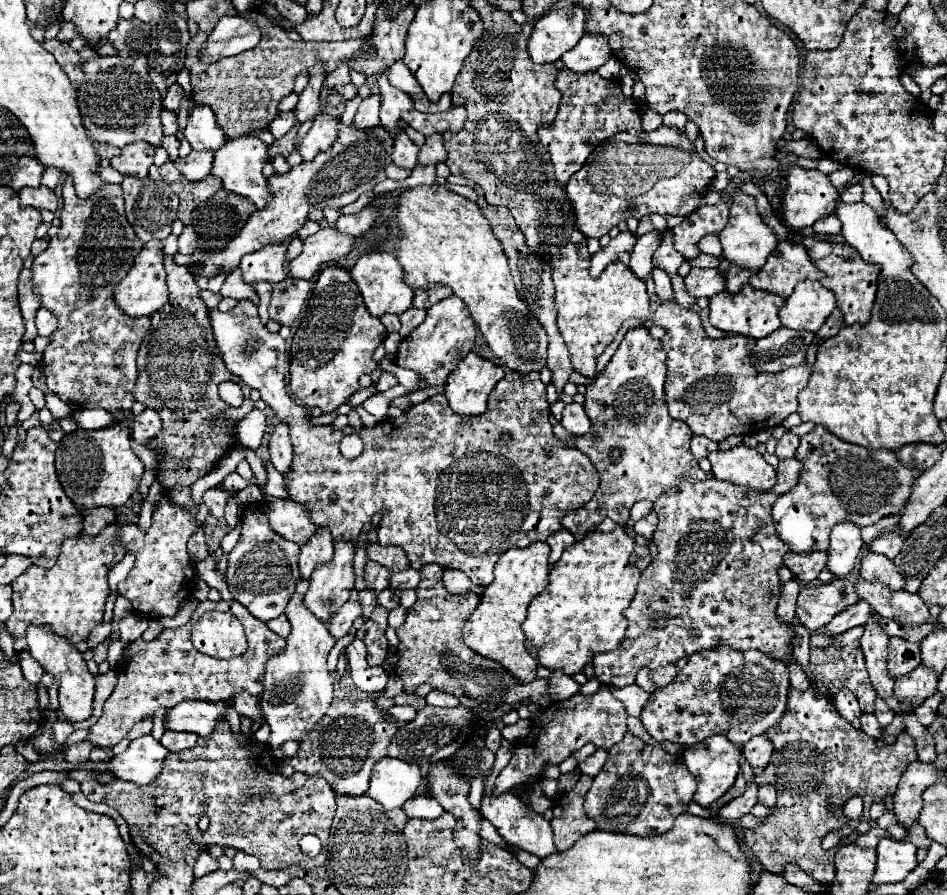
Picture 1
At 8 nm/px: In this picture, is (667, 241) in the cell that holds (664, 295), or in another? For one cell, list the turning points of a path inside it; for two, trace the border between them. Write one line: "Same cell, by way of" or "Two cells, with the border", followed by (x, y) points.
Two cells, with the border (654, 263), (658, 264), (658, 266), (661, 266), (669, 274), (671, 281)

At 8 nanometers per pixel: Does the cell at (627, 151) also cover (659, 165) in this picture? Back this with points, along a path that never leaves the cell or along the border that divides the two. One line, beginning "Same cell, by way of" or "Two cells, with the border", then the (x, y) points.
Same cell, by way of (645, 150)

